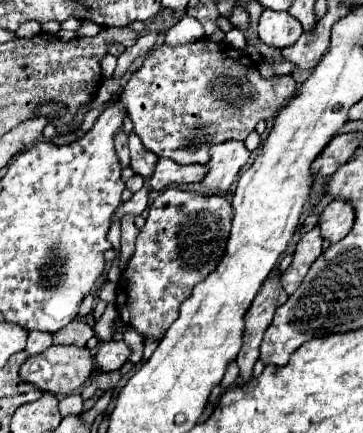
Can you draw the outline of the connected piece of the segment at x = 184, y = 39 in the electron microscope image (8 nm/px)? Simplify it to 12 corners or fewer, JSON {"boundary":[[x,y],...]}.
{"boundary":[[184,16],[166,34],[164,44],[182,46],[204,38],[194,16]]}

